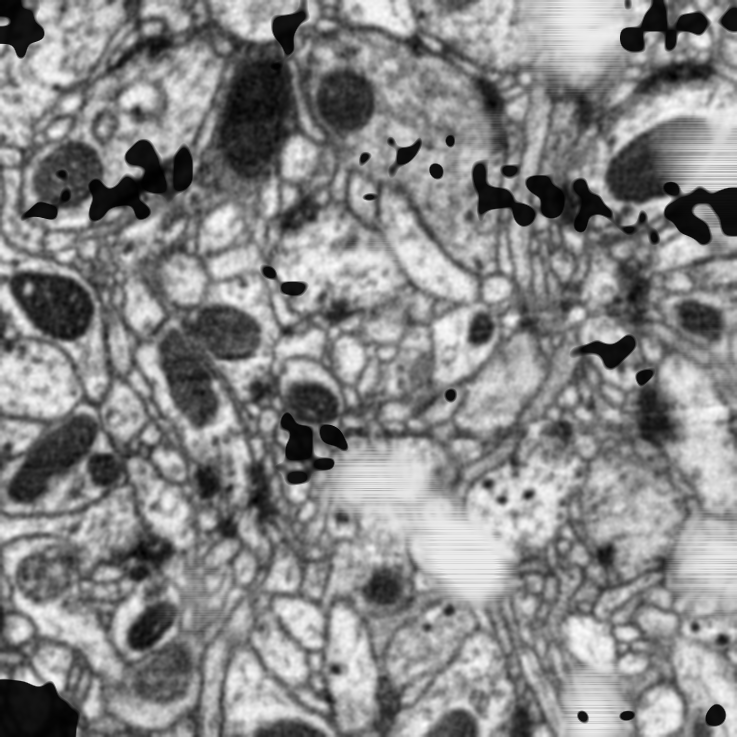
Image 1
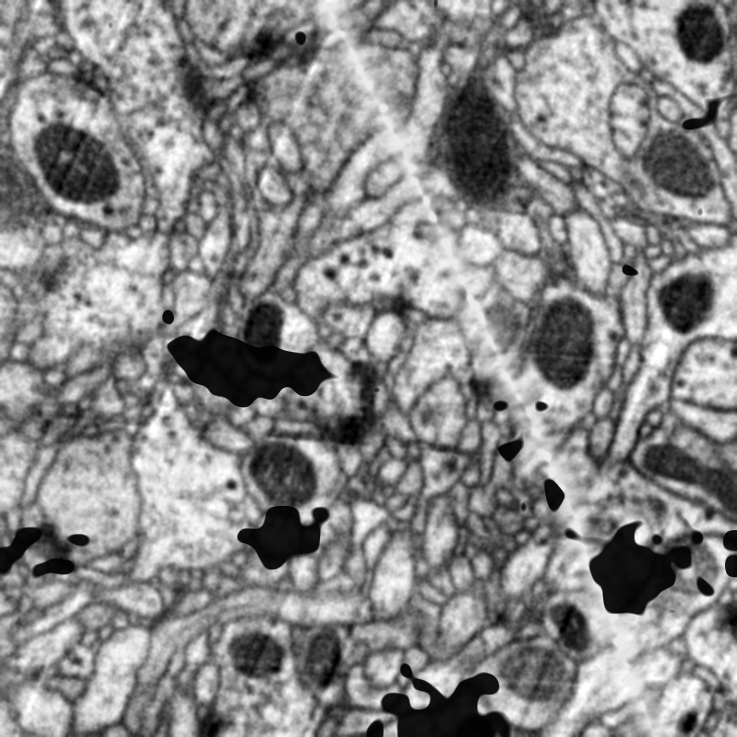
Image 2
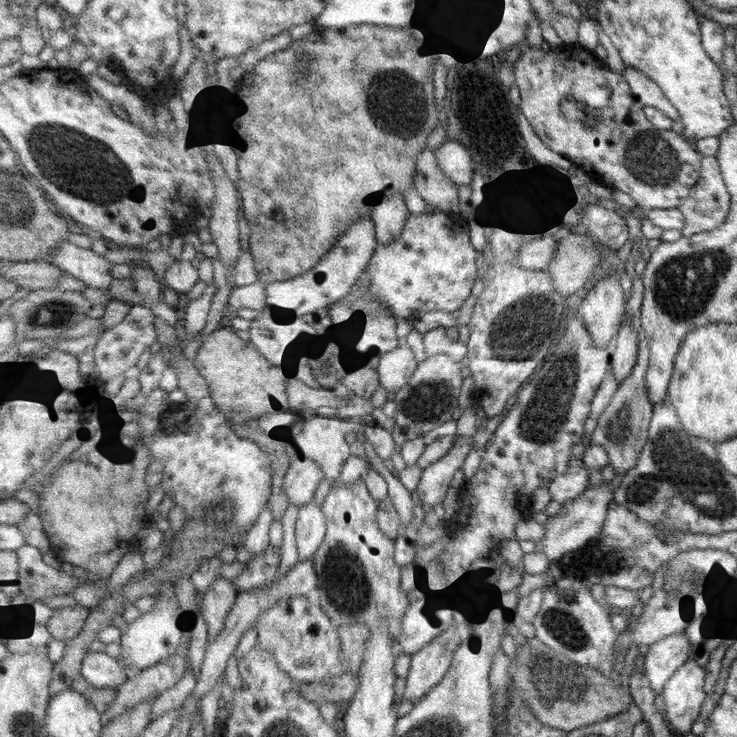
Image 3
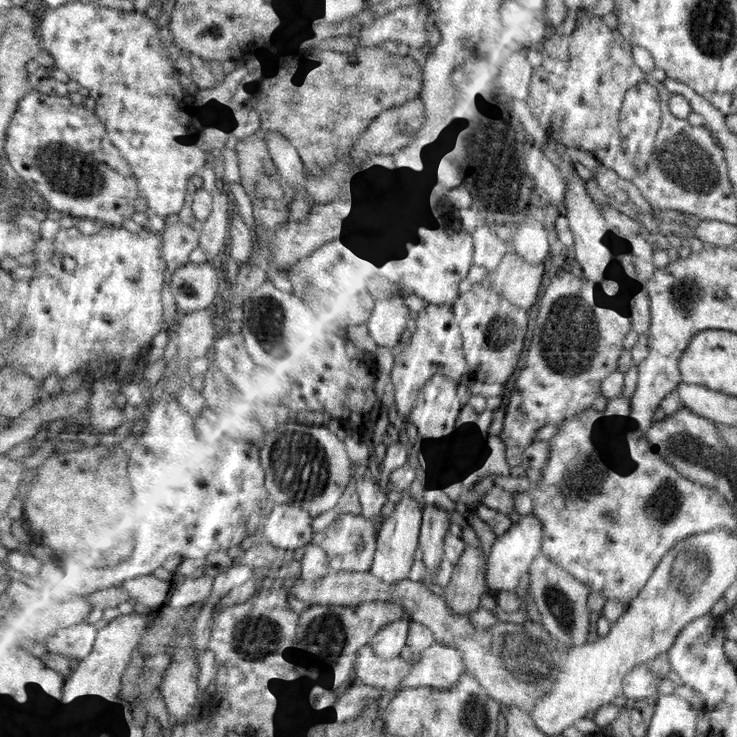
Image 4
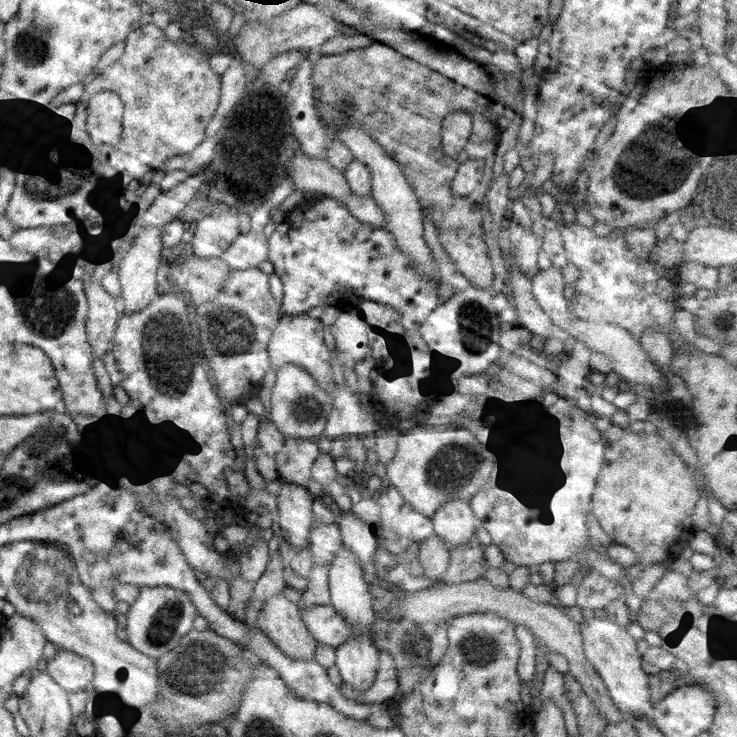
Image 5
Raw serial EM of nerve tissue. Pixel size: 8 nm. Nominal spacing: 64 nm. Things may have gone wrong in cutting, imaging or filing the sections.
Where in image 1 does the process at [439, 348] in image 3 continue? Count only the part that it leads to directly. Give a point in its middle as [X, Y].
[310, 344]

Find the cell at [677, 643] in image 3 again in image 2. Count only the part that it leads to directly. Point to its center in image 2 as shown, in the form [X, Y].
[654, 667]

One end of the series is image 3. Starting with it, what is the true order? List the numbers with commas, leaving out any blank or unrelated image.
3, 1, 5, 2, 4

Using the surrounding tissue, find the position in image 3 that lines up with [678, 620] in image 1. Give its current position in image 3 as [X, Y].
[46, 618]

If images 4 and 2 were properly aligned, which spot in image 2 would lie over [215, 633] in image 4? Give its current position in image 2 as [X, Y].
[212, 647]

